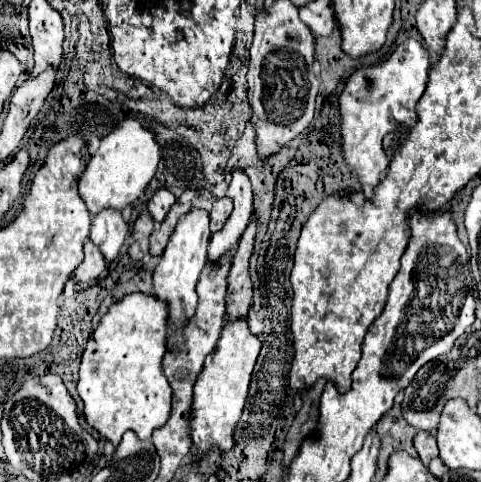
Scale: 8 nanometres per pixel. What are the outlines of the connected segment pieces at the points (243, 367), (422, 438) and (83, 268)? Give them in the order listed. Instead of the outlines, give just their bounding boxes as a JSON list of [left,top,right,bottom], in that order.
[[192,318,260,458],[414,432,438,466],[74,240,108,282]]

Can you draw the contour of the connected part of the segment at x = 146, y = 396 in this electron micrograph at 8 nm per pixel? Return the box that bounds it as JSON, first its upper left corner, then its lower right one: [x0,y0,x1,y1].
[76,292,172,446]

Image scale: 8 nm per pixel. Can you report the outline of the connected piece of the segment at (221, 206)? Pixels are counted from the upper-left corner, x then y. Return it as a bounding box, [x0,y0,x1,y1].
[210,198,232,232]

